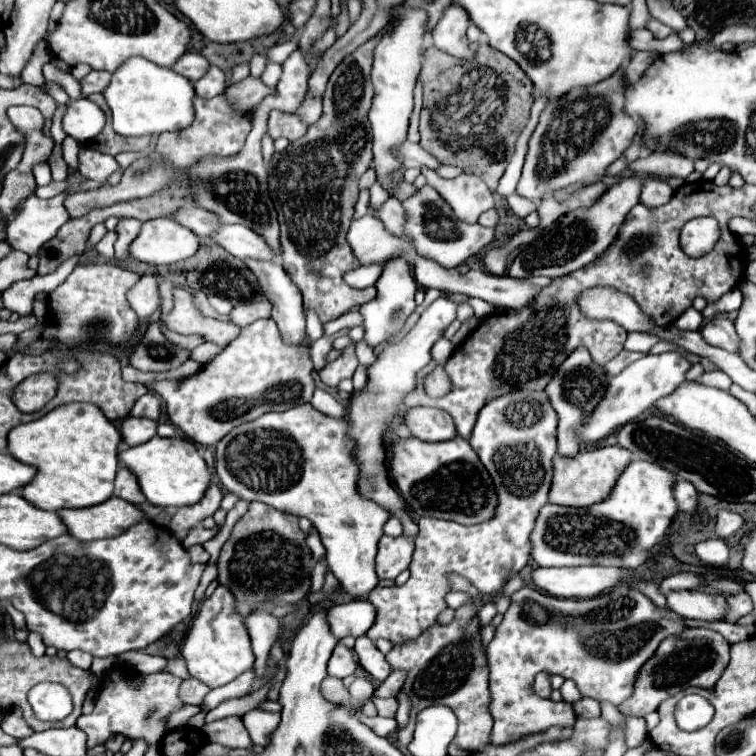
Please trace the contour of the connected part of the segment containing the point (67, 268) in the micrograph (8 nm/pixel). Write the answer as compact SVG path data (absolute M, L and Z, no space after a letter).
M80 255L78 257L68 257L66 261L62 261L62 265L58 265L58 269L54 273L48 273L44 277L36 275L32 279L14 283L12 289L2 293L4 307L16 311L18 315L30 315L32 313L34 295L54 291L60 283L64 283L64 279L70 275L70 271L76 267L78 261L80 261Z

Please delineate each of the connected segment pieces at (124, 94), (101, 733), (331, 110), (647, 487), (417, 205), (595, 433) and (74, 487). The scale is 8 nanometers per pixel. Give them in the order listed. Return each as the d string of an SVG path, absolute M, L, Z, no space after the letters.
M142 57L126 59L112 73L110 85L106 85L102 95L114 117L114 131L126 137L178 131L188 127L194 119L192 83L186 77L174 73L172 69L158 67Z
M112 669L102 681L94 711L90 715L82 715L76 721L76 727L88 735L88 747L102 745L106 739L110 739L110 735L118 733L126 735L128 739L146 737L148 743L156 745L166 733L168 725L166 719L174 711L184 707L184 703L178 697L180 683L182 683L180 677L160 673L160 675L144 675L142 681L136 685L132 679L128 679L128 675L122 669Z
M376 35L374 39L370 39L370 41L366 41L364 45L360 45L350 57L346 57L346 59L334 69L334 73L332 73L330 79L328 79L328 87L326 87L326 91L324 91L324 113L322 113L322 117L318 119L318 123L310 125L310 127L308 127L308 133L306 133L302 139L292 141L292 143L286 147L286 151L274 153L272 161L270 161L268 189L270 189L270 197L272 197L272 201L274 201L274 207L276 207L276 211L278 211L278 221L280 221L280 241L282 241L282 249L284 249L284 253L282 253L282 267L286 269L286 273L290 275L290 279L298 285L298 289L302 291L302 295L304 295L304 309L316 311L316 315L320 317L322 323L334 321L334 319L338 319L340 315L344 315L346 311L350 311L352 307L360 307L360 305L364 305L366 301L372 301L372 299L376 297L376 289L352 289L352 287L348 287L348 285L342 281L342 273L344 273L344 271L350 271L350 269L354 269L354 267L360 265L358 257L354 257L354 253L350 251L350 245L348 245L348 241L346 241L346 229L348 229L350 223L352 223L354 205L356 205L356 199L358 199L358 179L360 179L360 175L372 165L372 137L370 137L368 111L370 111L372 95L374 95L374 89L372 89L372 83L370 83L372 51L374 51L374 47L376 47L376 43L378 43L378 37L380 37L380 35Z
M630 461L614 483L610 497L588 509L568 509L562 505L544 505L530 535L532 559L540 567L576 567L600 565L618 569L638 569L648 561L650 549L664 537L678 505L672 497L676 477L648 461Z
M430 185L422 187L414 197L404 201L404 209L408 213L406 233L412 235L418 253L422 253L422 257L430 257L442 267L458 267L494 239L494 229L482 227L480 223L468 225L458 221L446 201Z
M668 351L660 355L644 355L642 359L634 361L622 373L618 373L616 377L610 377L604 399L600 401L600 405L594 409L594 413L588 417L588 421L580 429L580 439L596 443L604 439L606 435L614 433L616 429L620 429L622 425L626 425L628 421L636 419L640 413L652 407L656 399L672 393L682 381L686 381L684 375L690 367L692 363L678 351Z
M66 403L32 423L14 427L8 435L10 455L36 467L34 479L20 487L20 495L46 511L80 509L106 501L114 489L120 441L116 425L90 403Z

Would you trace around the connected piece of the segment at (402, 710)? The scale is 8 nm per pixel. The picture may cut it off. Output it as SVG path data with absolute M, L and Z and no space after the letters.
M400 693L398 695L398 701L400 701L400 707L398 707L398 713L396 713L396 721L398 721L398 727L402 729L406 723L408 723L408 715L410 715L410 703L406 701L406 697Z

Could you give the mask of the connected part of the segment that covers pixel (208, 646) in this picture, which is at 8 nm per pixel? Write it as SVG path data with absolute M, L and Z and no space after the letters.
M218 585L210 601L202 603L202 609L194 617L192 627L182 643L182 657L190 675L206 683L210 689L226 685L246 669L252 669L254 653L250 647L250 635L244 619L236 611L234 597L228 593L226 587Z

